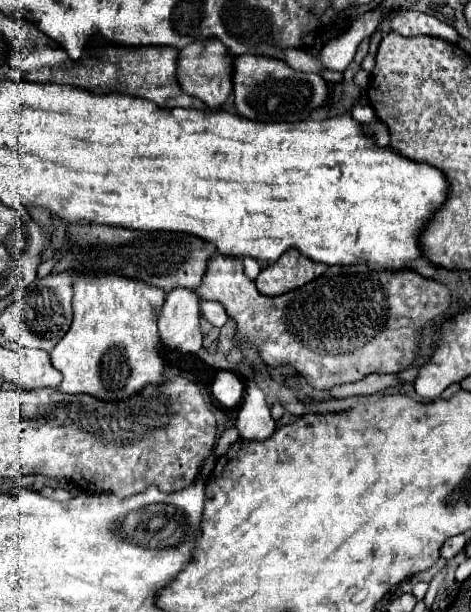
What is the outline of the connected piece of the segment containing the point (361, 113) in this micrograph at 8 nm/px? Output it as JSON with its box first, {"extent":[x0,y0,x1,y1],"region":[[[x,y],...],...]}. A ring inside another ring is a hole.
{"extent":[352,105,378,124],"region":[[[366,105],[366,107],[354,107],[354,109],[352,109],[352,117],[354,117],[356,121],[360,121],[360,123],[367,124],[378,120],[374,109],[372,109],[370,105]]]}

